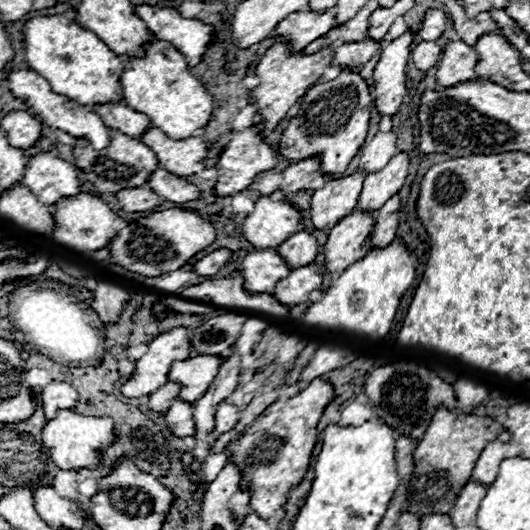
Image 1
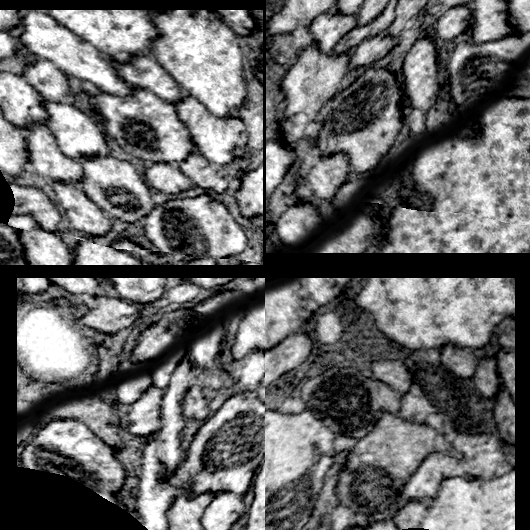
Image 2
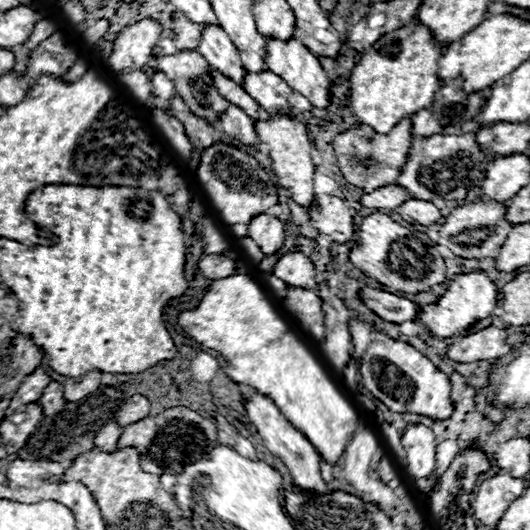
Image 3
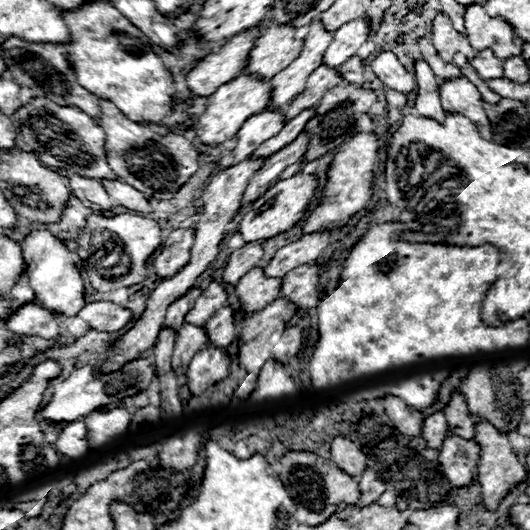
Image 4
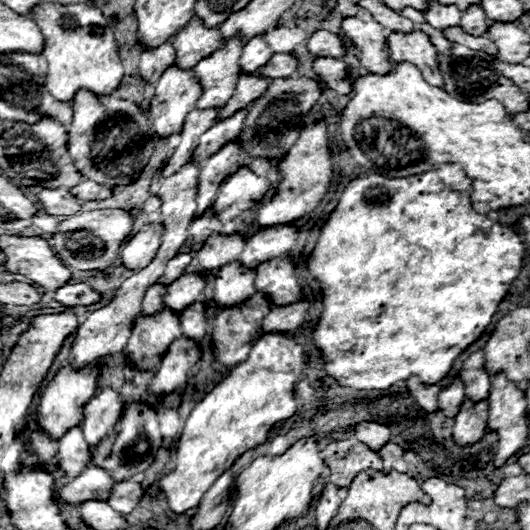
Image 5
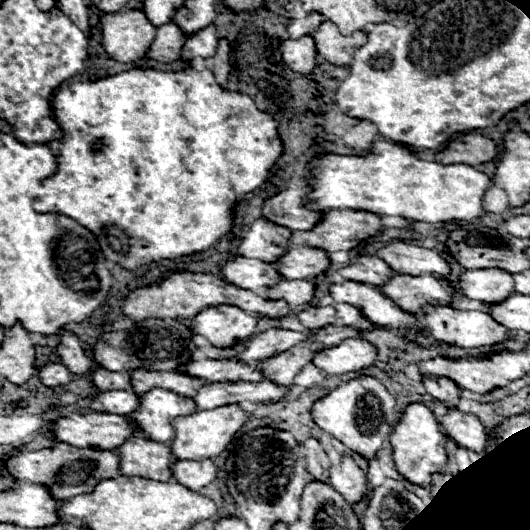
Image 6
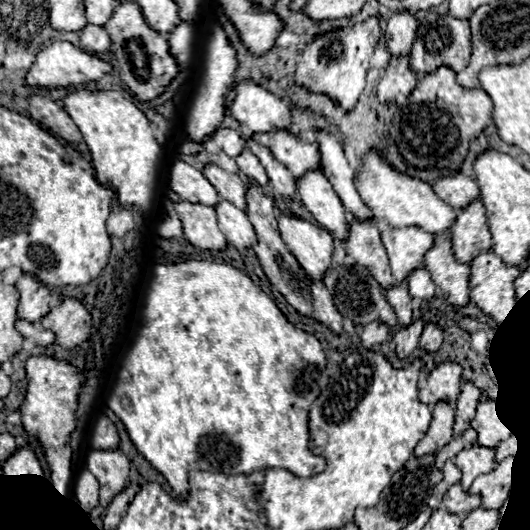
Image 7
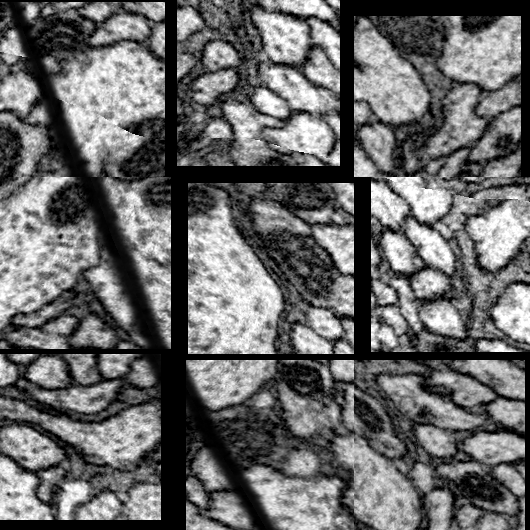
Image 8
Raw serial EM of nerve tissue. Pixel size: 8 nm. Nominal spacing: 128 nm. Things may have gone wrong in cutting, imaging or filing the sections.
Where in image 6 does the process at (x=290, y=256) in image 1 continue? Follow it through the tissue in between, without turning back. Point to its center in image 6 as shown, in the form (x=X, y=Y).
(x=365, y=269)

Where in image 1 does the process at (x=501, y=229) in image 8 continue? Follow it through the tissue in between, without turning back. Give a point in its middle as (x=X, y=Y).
(x=156, y=245)

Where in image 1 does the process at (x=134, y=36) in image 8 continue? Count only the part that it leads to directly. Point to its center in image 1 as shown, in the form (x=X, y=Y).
(x=499, y=64)

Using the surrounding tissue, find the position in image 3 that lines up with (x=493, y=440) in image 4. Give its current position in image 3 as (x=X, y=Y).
(x=6, y=400)

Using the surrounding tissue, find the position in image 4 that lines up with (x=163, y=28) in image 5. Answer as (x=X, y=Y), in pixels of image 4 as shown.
(x=214, y=59)

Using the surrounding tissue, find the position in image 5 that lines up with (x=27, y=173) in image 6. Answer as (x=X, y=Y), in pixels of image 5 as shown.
(x=471, y=176)

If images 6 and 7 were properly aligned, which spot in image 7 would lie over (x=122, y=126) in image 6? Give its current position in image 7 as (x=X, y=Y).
(x=180, y=438)

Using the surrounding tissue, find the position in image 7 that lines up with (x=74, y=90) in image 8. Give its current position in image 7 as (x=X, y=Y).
(x=383, y=447)

